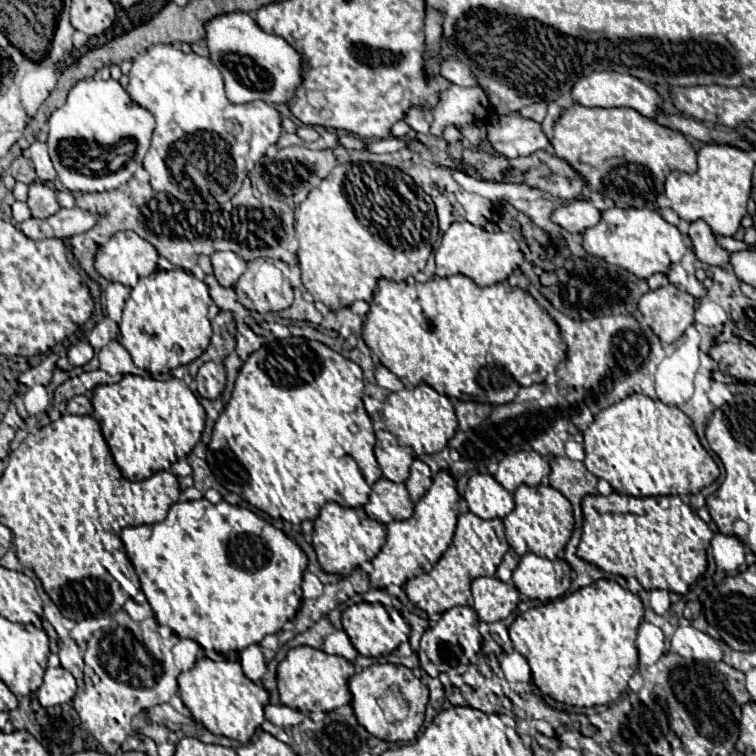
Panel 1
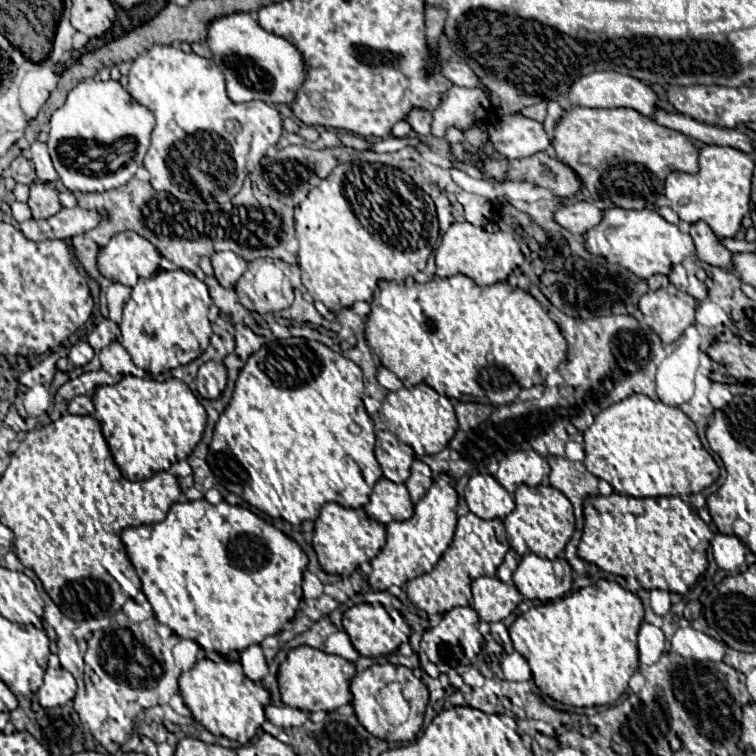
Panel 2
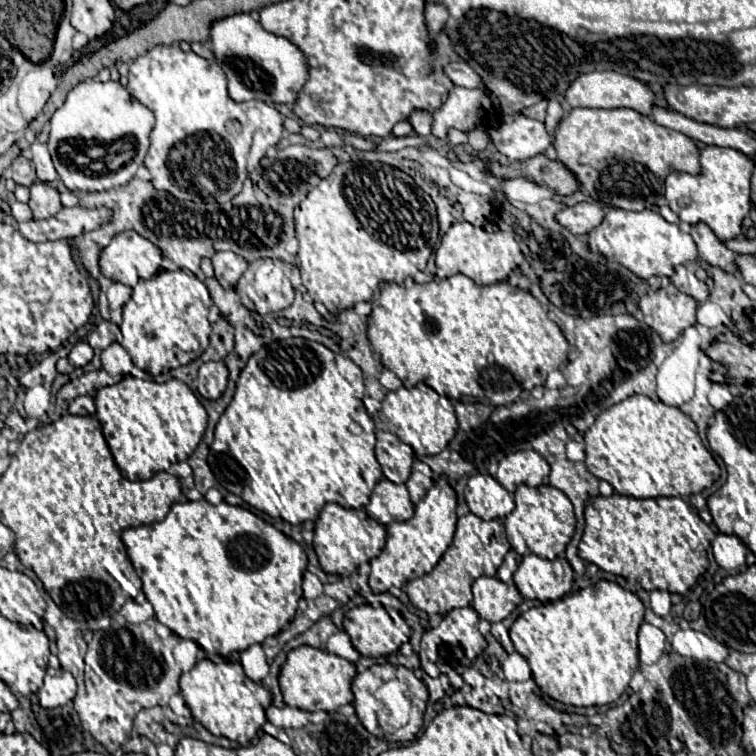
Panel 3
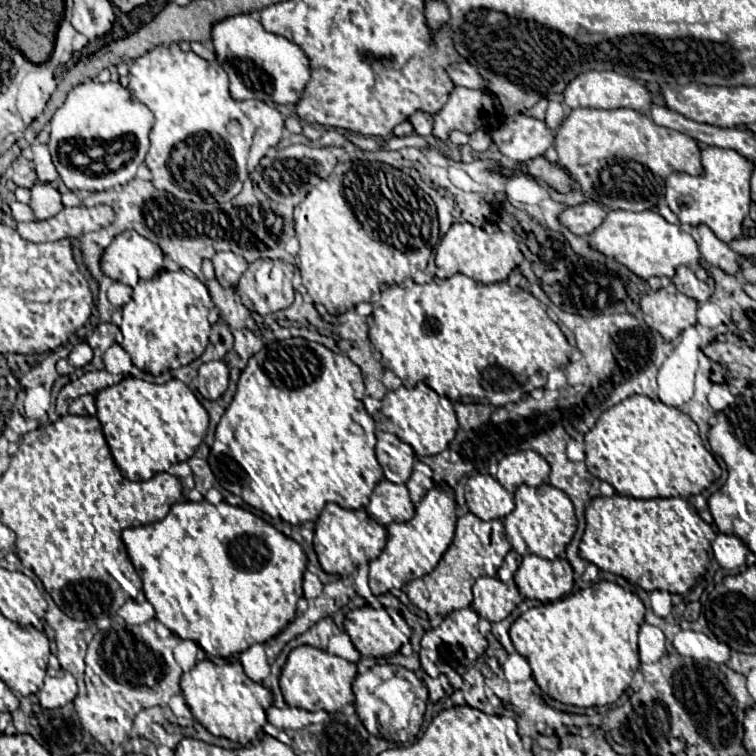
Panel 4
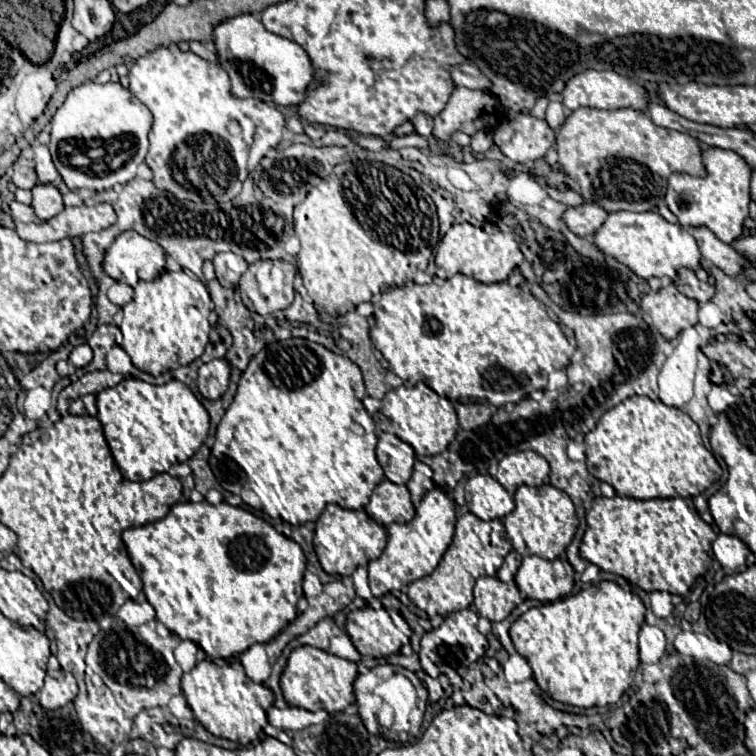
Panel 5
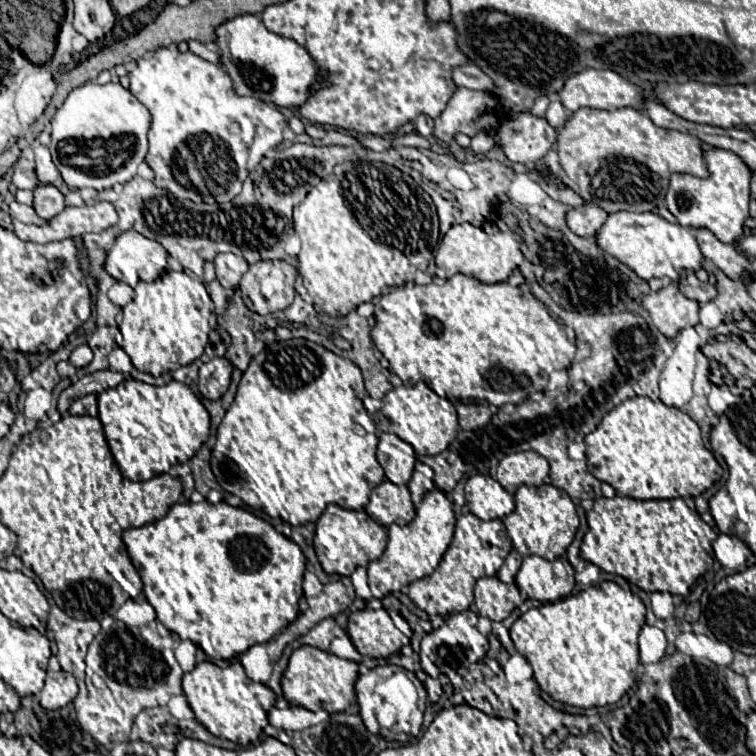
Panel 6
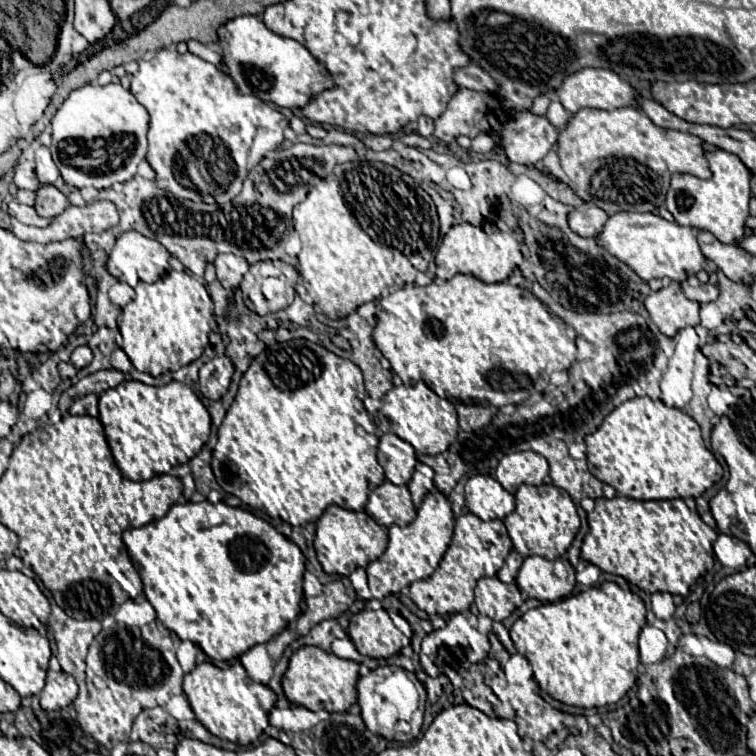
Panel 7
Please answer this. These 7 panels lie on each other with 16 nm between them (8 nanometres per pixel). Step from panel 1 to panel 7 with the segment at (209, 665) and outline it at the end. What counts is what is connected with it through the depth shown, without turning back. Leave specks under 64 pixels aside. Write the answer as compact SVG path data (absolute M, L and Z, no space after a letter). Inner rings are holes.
M210 662L198 664L184 676L184 692L196 718L208 728L208 732L222 740L238 742L244 748L258 744L258 738L269 726L269 711L277 700L276 694L267 685L250 680L240 662L230 668L218 668Z

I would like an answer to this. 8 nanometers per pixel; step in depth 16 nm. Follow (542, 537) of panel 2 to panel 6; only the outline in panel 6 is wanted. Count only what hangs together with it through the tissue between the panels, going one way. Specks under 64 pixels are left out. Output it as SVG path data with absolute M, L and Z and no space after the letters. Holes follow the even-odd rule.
M542 484L542 486L520 486L514 494L516 508L504 518L504 526L508 530L508 536L512 540L512 546L516 552L522 556L542 556L546 560L556 560L566 554L566 548L574 540L574 534L580 526L576 506L570 500L570 496L552 486L552 484Z

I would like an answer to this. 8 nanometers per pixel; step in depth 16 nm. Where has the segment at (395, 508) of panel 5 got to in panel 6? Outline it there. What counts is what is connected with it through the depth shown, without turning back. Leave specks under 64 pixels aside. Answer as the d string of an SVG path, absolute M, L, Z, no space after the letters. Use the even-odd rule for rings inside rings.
M384 480L374 488L366 506L367 514L382 526L390 524L408 524L416 516L416 508L410 500L406 486L396 486L390 480Z

